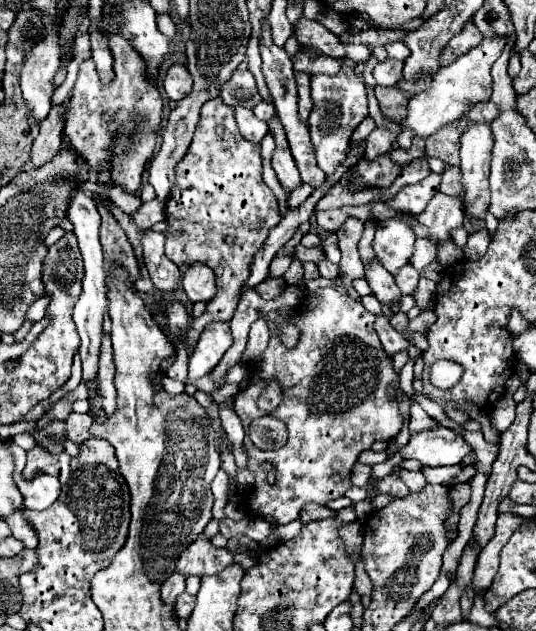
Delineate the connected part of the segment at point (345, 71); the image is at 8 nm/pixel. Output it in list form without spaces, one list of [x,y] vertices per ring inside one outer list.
[[[344,60],[344,66],[338,76],[312,76],[312,100],[314,108],[308,118],[310,136],[316,152],[318,166],[324,170],[326,176],[334,174],[334,170],[346,160],[346,154],[350,150],[350,138],[356,130],[358,122],[368,116],[368,98],[366,98],[366,84],[362,78],[354,72],[356,64],[350,60]]]

